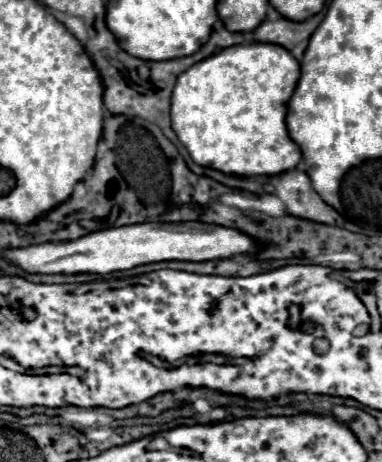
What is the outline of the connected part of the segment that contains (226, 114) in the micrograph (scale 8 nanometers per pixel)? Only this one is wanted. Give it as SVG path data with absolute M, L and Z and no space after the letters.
M250 43L220 49L178 75L172 91L172 129L196 165L214 167L216 171L238 177L278 175L290 171L302 159L300 147L290 139L284 121L286 103L296 89L298 79L300 63L280 45Z

